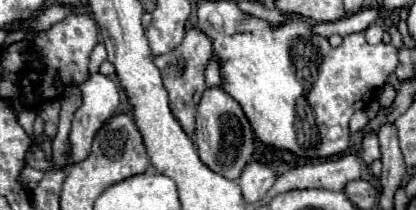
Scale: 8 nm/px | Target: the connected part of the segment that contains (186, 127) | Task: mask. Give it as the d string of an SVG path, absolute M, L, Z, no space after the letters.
M198 28L186 30L184 40L178 48L174 48L166 54L154 56L154 64L162 74L162 82L164 82L164 88L168 92L168 98L170 98L172 114L176 116L176 120L180 122L182 130L188 136L194 134L194 114L196 114L196 106L202 98L202 92L206 90L204 68L206 68L206 62L210 60L210 56L212 56L212 40Z

